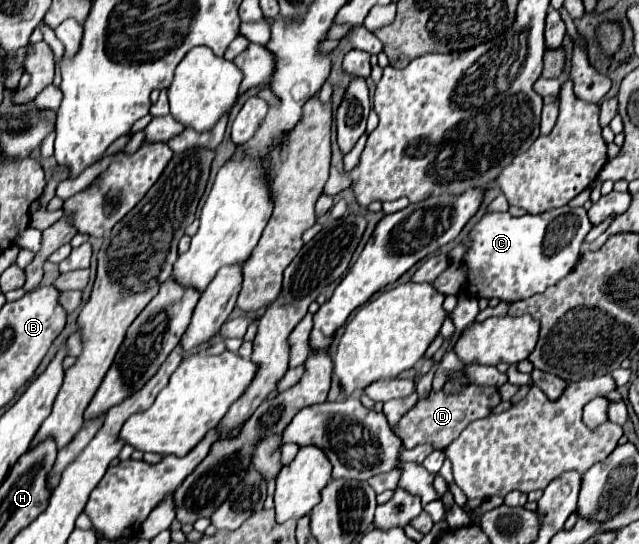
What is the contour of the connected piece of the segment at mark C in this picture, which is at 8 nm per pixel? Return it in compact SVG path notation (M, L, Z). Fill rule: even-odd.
M555 208L543 214L525 214L511 216L509 212L487 212L467 234L465 246L467 252L463 256L463 266L467 268L467 290L475 298L499 298L501 302L517 302L531 298L535 294L545 292L557 280L561 280L577 262L583 238L591 230L591 222L587 218L585 208Z

